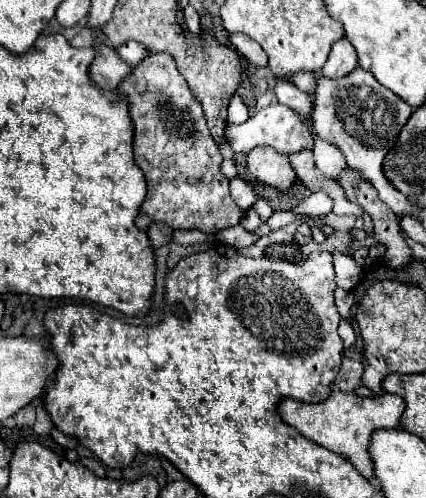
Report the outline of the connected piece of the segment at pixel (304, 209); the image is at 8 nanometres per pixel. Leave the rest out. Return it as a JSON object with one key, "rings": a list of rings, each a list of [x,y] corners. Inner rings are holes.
{"rings":[[[311,193],[303,203],[299,203],[297,207],[293,207],[291,211],[295,215],[307,215],[307,217],[317,217],[317,215],[327,215],[331,213],[331,207],[333,207],[333,201],[325,195],[325,193]]]}

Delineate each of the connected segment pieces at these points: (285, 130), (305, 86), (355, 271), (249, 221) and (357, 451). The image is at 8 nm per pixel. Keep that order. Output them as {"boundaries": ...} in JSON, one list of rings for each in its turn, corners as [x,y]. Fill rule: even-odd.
{"boundaries":[[[[269,105],[269,107],[261,109],[259,113],[255,113],[247,123],[227,125],[227,133],[231,137],[231,149],[235,153],[243,153],[243,155],[251,153],[251,149],[255,149],[259,145],[269,145],[283,155],[295,155],[301,151],[311,151],[313,143],[315,143],[313,131],[303,121],[303,117],[285,105]]],[[[300,71],[287,77],[293,84],[295,84],[300,90],[311,94],[317,86],[317,79],[314,76],[313,71]]],[[[333,251],[333,267],[335,267],[335,279],[341,289],[353,289],[363,273],[363,267],[353,259],[353,255],[343,255],[341,251]]],[[[251,207],[251,209],[247,209],[245,213],[243,213],[243,217],[239,219],[239,225],[243,227],[243,229],[247,229],[247,231],[255,231],[255,229],[259,229],[261,227],[261,217],[255,213],[255,209]]],[[[333,389],[331,395],[321,401],[321,403],[303,403],[297,399],[281,399],[277,405],[277,411],[281,419],[295,427],[303,437],[309,441],[341,455],[347,459],[365,479],[373,481],[373,463],[367,453],[369,437],[371,431],[375,429],[395,429],[399,427],[399,417],[403,413],[403,399],[399,395],[383,393],[383,395],[373,395],[373,397],[359,397],[355,393],[343,393]]]]}

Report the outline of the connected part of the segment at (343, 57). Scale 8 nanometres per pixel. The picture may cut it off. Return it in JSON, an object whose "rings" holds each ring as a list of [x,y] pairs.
{"rings":[[[343,37],[331,47],[331,53],[329,53],[327,63],[323,65],[321,73],[323,73],[323,77],[335,79],[335,77],[343,77],[343,75],[351,73],[355,67],[357,67],[355,47],[347,41],[347,37]]]}

